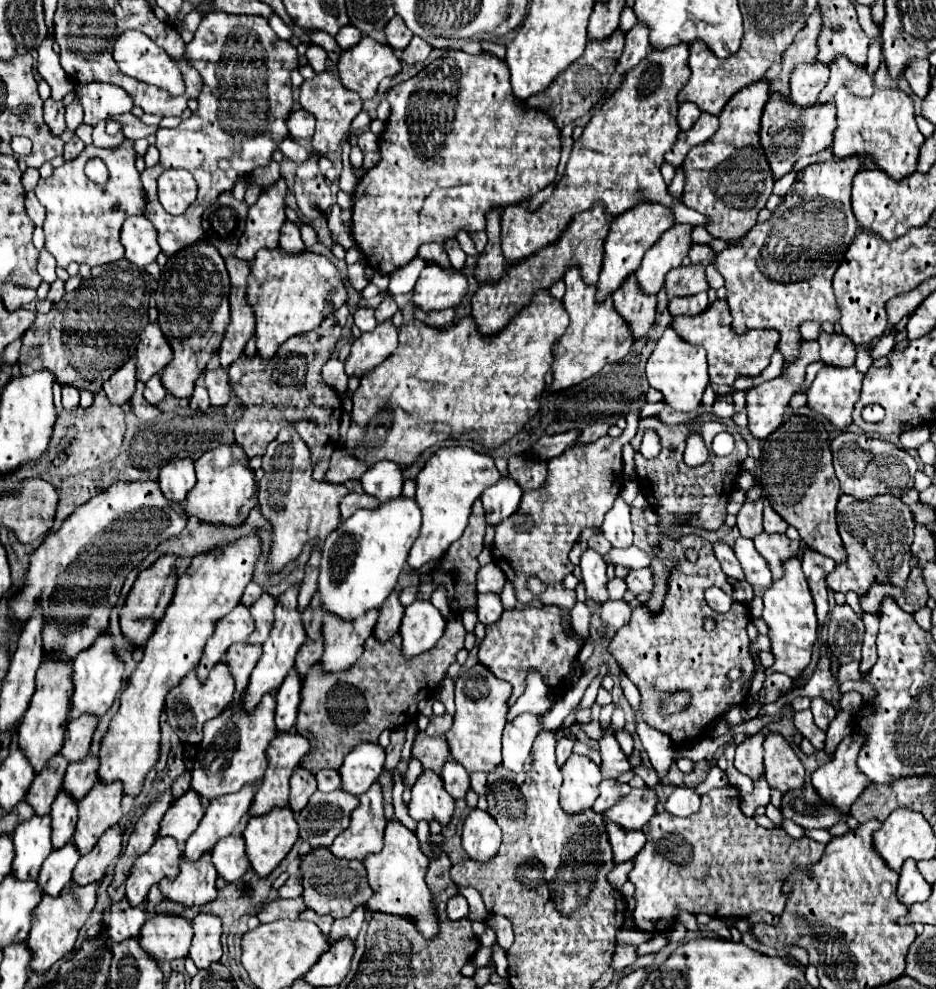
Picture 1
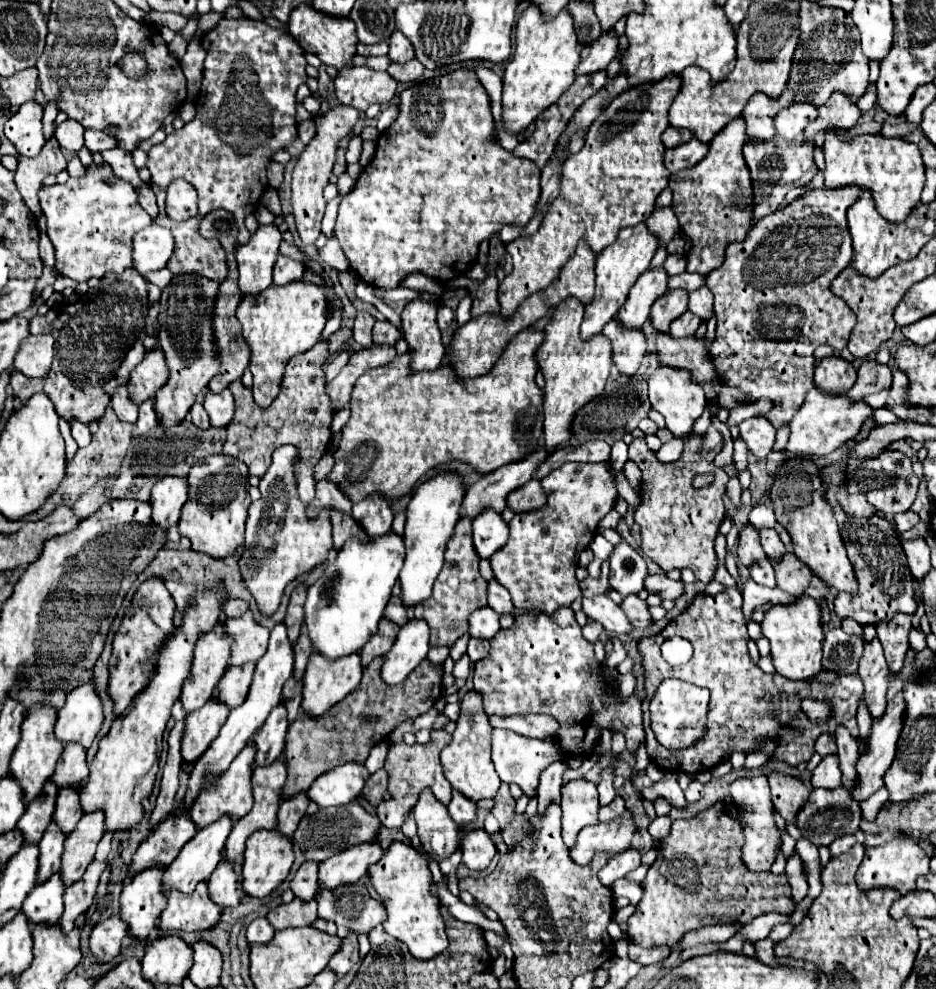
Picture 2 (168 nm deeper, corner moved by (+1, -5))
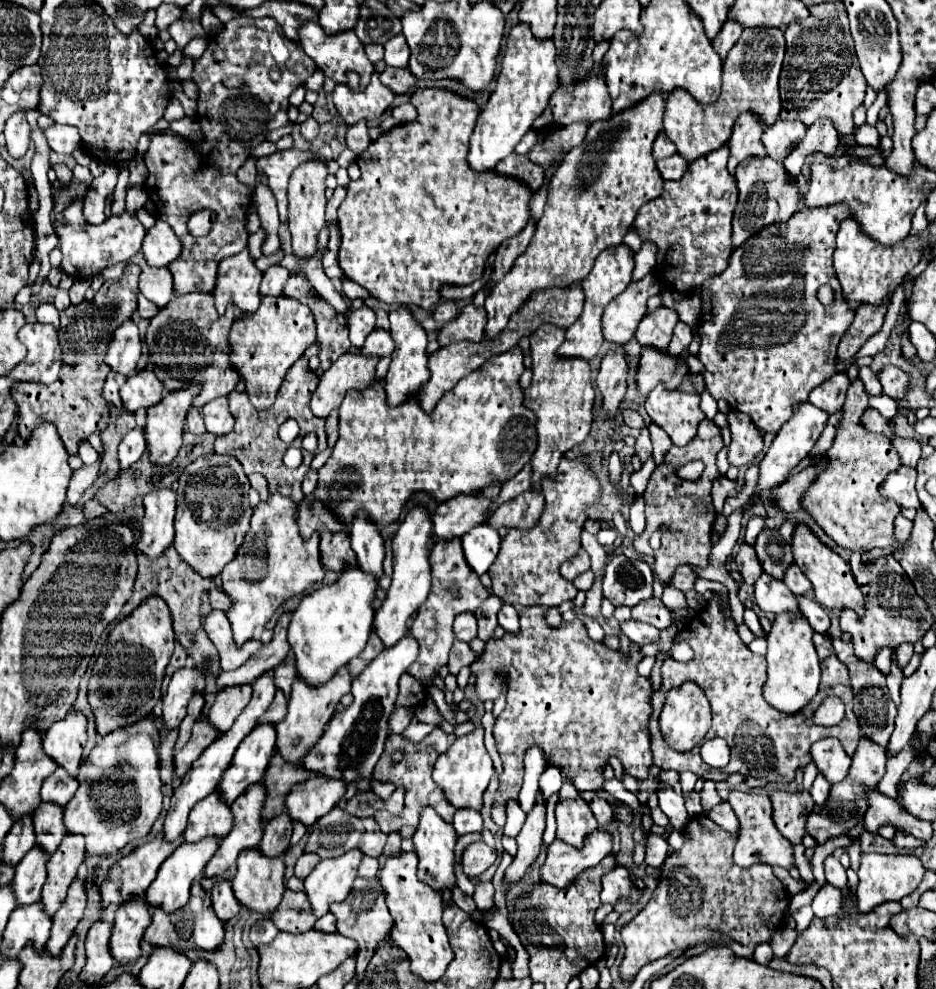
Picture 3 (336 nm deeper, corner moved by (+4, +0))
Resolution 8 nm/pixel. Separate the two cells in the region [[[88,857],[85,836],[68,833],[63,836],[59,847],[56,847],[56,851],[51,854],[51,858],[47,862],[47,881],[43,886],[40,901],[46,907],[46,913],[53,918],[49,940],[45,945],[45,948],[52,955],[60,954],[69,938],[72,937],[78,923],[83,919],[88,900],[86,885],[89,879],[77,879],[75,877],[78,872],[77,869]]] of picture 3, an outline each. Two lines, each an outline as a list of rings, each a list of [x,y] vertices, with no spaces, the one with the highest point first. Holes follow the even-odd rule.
[[[68,833],[47,862],[47,881],[42,890],[40,901],[46,907],[46,913],[52,917],[67,896],[67,891],[77,869],[87,860],[86,840],[83,834]]]
[[[74,879],[65,900],[61,903],[55,916],[52,917],[52,928],[49,940],[45,945],[50,954],[60,954],[69,938],[72,937],[78,923],[83,919],[88,900],[86,889],[88,882],[89,879]]]

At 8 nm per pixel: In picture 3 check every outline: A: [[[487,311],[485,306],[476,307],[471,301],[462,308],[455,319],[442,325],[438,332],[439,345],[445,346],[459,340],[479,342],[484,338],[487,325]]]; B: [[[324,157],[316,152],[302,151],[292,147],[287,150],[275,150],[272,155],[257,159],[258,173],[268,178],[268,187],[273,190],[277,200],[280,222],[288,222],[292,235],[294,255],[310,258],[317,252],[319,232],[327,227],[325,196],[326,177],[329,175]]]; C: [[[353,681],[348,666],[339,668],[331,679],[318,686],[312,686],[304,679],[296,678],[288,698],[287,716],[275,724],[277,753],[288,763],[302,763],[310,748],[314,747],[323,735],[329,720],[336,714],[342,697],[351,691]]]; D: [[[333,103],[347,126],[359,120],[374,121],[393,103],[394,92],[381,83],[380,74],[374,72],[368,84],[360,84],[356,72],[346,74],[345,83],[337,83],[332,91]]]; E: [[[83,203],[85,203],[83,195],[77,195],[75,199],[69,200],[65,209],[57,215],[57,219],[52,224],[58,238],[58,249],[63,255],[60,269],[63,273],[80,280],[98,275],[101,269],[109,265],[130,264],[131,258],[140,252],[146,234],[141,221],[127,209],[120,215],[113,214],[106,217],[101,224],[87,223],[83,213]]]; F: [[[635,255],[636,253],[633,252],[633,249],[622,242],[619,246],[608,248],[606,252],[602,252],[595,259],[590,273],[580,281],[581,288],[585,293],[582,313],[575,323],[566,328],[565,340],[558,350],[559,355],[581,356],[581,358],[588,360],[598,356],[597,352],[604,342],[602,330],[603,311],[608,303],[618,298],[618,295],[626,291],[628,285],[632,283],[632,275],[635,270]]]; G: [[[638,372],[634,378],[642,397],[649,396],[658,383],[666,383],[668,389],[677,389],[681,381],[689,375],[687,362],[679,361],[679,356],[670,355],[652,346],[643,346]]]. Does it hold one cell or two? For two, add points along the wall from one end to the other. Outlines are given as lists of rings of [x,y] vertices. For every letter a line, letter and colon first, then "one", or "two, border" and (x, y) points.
A: one
B: two, border (323, 160), (308, 159), (301, 162), (292, 171), (286, 188), (288, 221)
C: one
D: one
E: one
F: one
G: one

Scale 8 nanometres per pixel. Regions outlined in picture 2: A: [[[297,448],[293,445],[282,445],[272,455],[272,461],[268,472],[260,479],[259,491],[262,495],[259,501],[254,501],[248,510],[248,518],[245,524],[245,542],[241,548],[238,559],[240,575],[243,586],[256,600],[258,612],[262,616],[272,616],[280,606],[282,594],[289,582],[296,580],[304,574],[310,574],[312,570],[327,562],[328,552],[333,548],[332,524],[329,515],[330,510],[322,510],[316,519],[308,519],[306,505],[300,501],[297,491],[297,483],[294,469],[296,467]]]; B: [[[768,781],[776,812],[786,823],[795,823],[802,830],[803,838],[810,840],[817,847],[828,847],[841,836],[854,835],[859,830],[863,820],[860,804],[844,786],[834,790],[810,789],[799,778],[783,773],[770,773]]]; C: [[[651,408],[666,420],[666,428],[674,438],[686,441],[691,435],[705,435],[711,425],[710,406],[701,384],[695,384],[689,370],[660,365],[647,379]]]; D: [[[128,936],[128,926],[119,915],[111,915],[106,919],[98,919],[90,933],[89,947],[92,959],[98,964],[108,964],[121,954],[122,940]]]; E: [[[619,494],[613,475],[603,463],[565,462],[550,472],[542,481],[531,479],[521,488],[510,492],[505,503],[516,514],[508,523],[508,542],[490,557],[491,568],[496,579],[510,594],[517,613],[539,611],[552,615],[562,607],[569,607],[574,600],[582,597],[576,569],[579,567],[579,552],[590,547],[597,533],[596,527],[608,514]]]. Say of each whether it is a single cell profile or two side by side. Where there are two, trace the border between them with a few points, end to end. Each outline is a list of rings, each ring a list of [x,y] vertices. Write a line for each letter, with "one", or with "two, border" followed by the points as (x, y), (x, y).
A: one
B: two, border (811, 789), (805, 803), (794, 817), (795, 822)
C: two, border (707, 405), (693, 424), (693, 434)
D: one
E: two, border (540, 481), (539, 484), (546, 496), (545, 503), (532, 511), (516, 514)

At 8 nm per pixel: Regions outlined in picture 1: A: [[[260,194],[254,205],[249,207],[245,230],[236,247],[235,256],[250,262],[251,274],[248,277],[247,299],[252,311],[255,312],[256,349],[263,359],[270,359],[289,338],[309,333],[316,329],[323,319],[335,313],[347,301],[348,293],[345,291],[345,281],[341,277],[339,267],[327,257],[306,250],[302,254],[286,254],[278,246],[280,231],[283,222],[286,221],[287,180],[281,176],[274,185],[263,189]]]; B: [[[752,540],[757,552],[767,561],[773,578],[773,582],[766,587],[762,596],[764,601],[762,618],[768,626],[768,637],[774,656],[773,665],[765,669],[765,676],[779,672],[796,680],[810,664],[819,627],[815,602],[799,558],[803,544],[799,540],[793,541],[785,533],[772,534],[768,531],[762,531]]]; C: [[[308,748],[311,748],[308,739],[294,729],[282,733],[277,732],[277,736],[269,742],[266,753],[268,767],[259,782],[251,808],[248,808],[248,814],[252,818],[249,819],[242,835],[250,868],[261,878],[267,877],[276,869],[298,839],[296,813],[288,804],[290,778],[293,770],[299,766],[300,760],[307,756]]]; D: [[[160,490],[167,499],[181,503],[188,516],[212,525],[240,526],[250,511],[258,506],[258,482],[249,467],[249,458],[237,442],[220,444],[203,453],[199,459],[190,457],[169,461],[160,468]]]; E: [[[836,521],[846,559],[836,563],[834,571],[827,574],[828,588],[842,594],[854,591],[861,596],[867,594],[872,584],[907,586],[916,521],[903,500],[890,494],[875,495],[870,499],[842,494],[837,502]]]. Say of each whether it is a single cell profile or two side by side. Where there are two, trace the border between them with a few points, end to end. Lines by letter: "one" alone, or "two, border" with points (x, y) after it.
A: two, border (277, 246), (263, 247), (249, 261)
B: two, border (798, 556), (788, 558), (781, 565), (782, 575), (773, 580)
C: two, border (288, 804), (276, 805), (264, 814), (252, 817)
D: two, border (194, 460), (193, 466), (196, 481), (181, 502)
E: one

